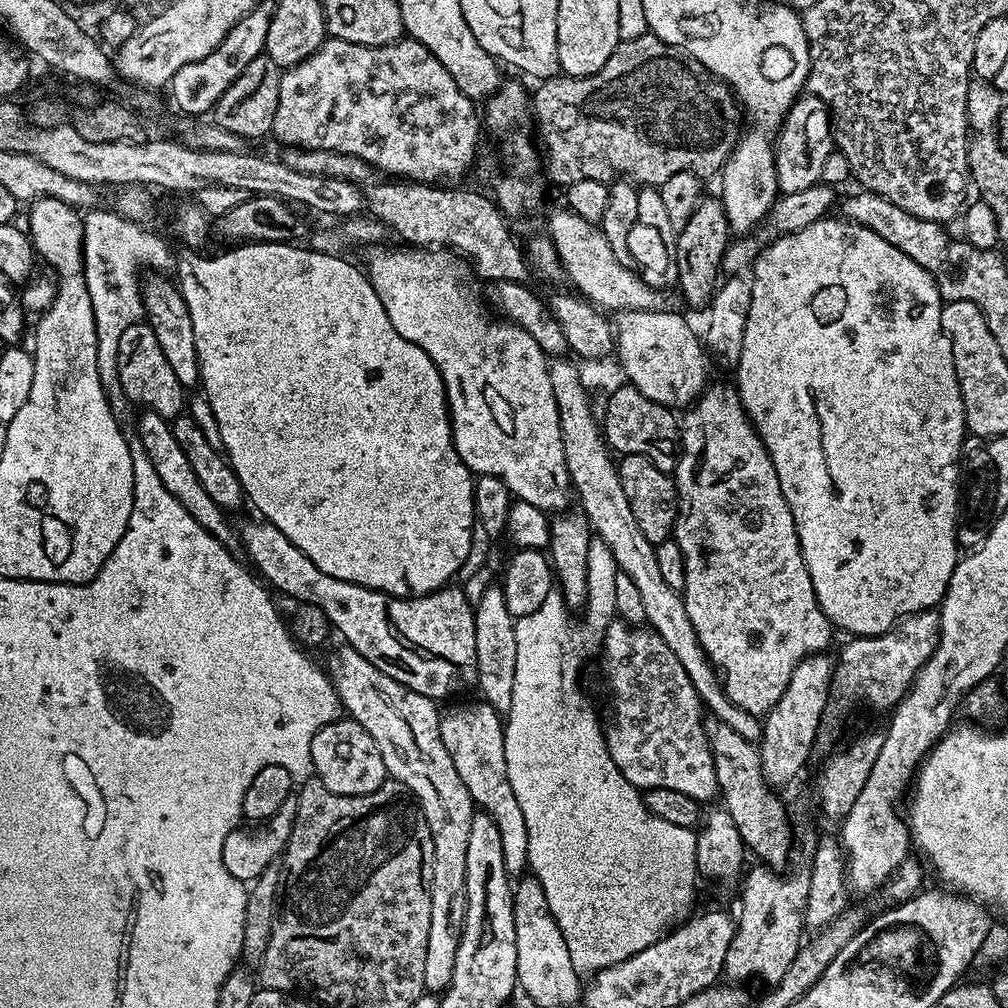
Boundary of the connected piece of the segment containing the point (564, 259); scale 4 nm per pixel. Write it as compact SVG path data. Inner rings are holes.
M567 210L556 212L548 220L547 235L556 247L556 258L560 261L563 275L573 289L585 300L611 310L654 310L661 311L665 307L663 291L652 287L641 276L639 271L629 265L618 262L614 258L614 250L606 243L599 227L593 221L582 218Z

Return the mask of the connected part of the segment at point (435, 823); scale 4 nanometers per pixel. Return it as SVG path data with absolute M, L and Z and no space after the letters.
M341 643L339 647L333 650L332 657L329 658L328 664L326 663L326 671L333 688L340 696L343 711L351 719L356 720L358 726L362 726L362 730L370 734L370 738L374 738L389 777L395 783L405 784L430 826L434 842L434 862L430 886L430 942L426 942L424 986L429 993L440 994L452 980L454 958L458 954L458 942L462 938L466 914L466 845L470 838L470 818L474 811L474 803L458 776L454 763L450 760L450 754L442 744L442 735L439 734L442 712L437 701L402 686L402 682L394 682L390 674L382 674L378 666L366 662L366 658L362 658L362 654L358 654L358 650L354 650L349 644Z

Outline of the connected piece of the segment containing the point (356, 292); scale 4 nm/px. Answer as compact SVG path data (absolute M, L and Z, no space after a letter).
M245 242L239 246L229 247L227 249L229 252L220 252L217 256L209 256L208 254L200 262L186 263L180 270L183 277L178 280L178 287L186 306L190 310L190 322L194 322L194 342L198 346L199 387L202 389L203 397L208 400L210 409L214 412L214 418L218 422L219 433L222 436L222 452L228 457L228 462L231 464L238 482L244 488L247 503L249 505L252 503L260 511L257 513L269 524L282 530L282 534L286 534L286 538L290 538L290 542L294 542L294 546L298 546L298 550L302 550L302 554L306 554L306 558L310 558L310 562L314 562L314 566L318 566L318 570L322 570L322 574L330 574L330 578L338 578L342 582L354 582L358 586L379 588L380 591L387 592L389 596L401 598L425 596L431 592L436 592L451 581L448 579L453 579L457 575L460 567L466 561L466 556L470 551L471 527L477 519L474 508L474 490L472 489L474 474L464 465L462 458L458 458L458 450L452 441L452 422L448 418L448 399L444 393L442 378L438 374L434 362L430 362L426 350L414 346L414 342L406 342L400 337L398 330L394 330L394 326L390 326L390 318L386 318L386 310L382 310L382 301L378 298L378 294L374 294L374 286L370 286L367 275L361 269L359 272L350 261L344 260L343 255L331 256L325 252L316 252L307 246L296 247L300 246L292 242L286 244Z

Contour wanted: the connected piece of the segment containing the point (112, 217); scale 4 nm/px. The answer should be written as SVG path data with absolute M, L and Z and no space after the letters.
M88 210L83 213L84 221L84 273L86 290L90 290L90 306L94 306L94 326L98 334L98 374L108 394L112 411L124 418L130 409L130 401L120 391L118 378L118 342L130 326L141 323L144 303L140 297L142 275L140 268L168 270L174 264L174 252L164 245L160 236L147 232L143 223L128 220L114 210L100 212Z

